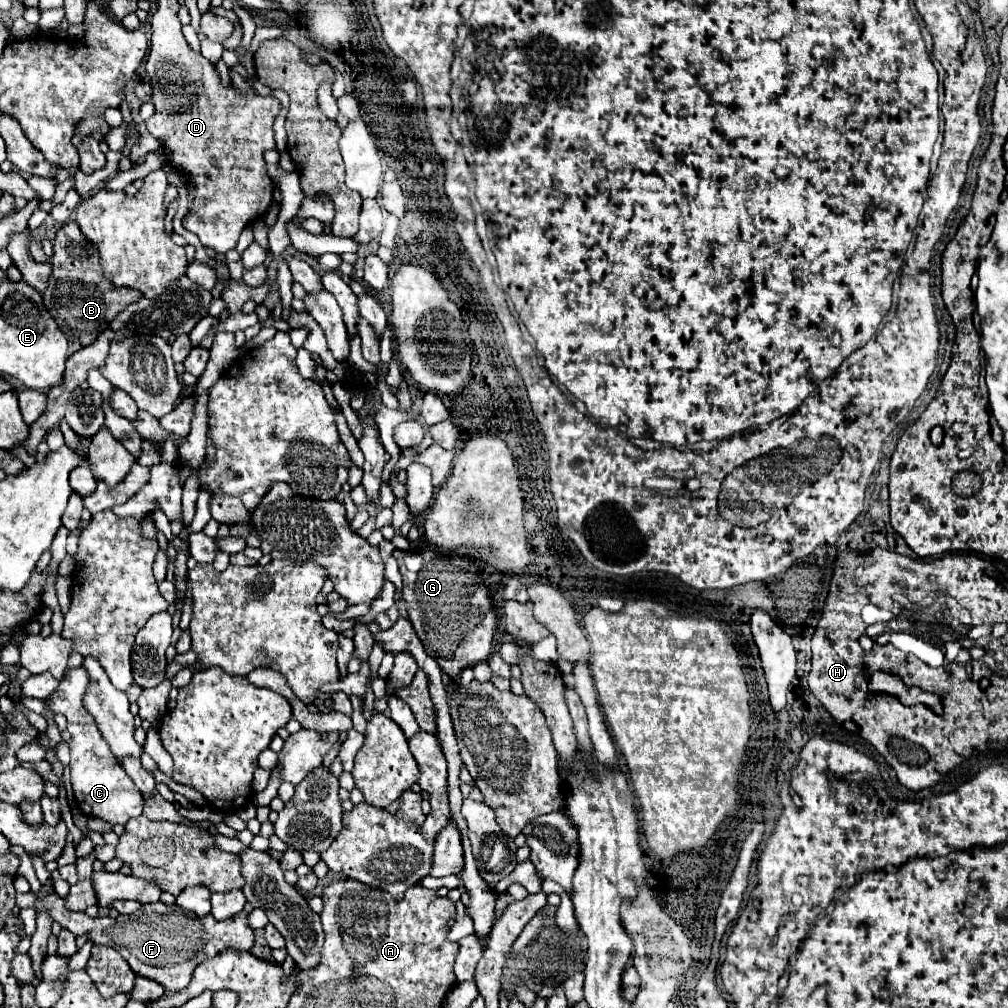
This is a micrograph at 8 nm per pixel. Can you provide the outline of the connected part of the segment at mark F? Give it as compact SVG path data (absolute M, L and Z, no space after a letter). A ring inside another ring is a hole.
M18 893L16 905L20 909L32 907L34 911L48 911L54 921L58 921L64 929L72 931L74 935L90 933L90 939L96 945L106 945L116 949L132 967L136 975L148 977L158 981L166 987L166 991L180 991L190 983L190 977L194 969L206 961L208 957L214 957L222 953L224 949L236 949L236 951L250 951L254 945L254 931L248 925L248 913L240 911L224 921L216 921L212 913L198 917L190 911L182 911L178 905L164 905L162 901L142 905L138 911L130 915L118 915L118 917L88 917L86 913L74 913L66 909L64 897L52 893L44 899L38 899L38 893Z

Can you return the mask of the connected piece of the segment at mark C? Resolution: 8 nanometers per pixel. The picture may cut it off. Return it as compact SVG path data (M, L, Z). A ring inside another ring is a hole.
M80 666L70 669L66 679L59 683L50 695L52 711L61 713L67 719L67 730L72 733L70 741L70 773L72 773L72 789L78 809L84 815L100 817L112 825L126 825L132 817L138 817L142 813L142 793L138 787L134 787L132 779L126 775L122 765L114 759L110 747L106 747L106 741L102 735L98 735L98 725L94 723L94 717L83 707L89 677L86 670Z

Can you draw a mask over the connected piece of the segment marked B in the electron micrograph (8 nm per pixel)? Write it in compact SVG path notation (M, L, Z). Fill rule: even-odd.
M68 221L56 231L52 255L54 273L44 293L44 305L56 319L58 327L68 335L68 355L94 343L94 339L112 323L112 319L122 309L142 297L140 291L114 287L114 283L110 283L110 279L102 275L102 265L98 263L98 259L98 249L90 245L90 241L82 235L76 221Z

